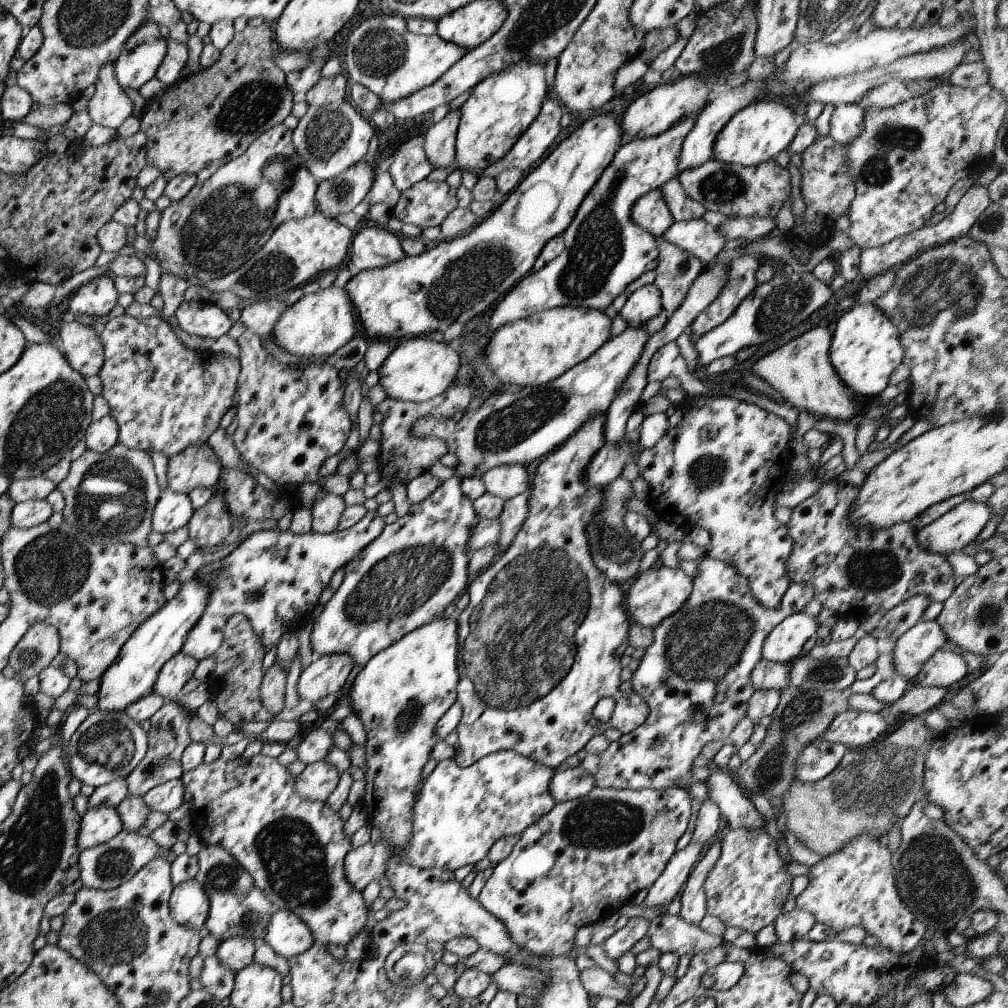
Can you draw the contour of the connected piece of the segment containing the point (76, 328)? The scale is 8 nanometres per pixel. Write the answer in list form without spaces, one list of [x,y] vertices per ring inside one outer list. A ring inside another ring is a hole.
[[[76,321],[64,323],[59,330],[62,355],[69,366],[85,379],[97,375],[103,364],[103,346],[99,334],[89,325]]]

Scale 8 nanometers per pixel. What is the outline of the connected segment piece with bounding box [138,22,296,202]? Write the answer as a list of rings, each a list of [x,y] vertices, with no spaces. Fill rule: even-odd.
[[[267,22],[258,26],[245,25],[243,30],[234,33],[231,42],[220,50],[217,60],[211,66],[201,69],[193,76],[177,79],[166,90],[159,90],[142,105],[143,113],[139,114],[139,131],[146,134],[146,165],[154,166],[159,171],[153,184],[143,190],[144,198],[155,202],[163,194],[168,180],[178,174],[197,174],[209,164],[218,166],[227,164],[241,156],[259,134],[290,114],[291,106],[296,101],[291,90],[285,86],[285,73],[273,64],[272,49],[274,34]]]

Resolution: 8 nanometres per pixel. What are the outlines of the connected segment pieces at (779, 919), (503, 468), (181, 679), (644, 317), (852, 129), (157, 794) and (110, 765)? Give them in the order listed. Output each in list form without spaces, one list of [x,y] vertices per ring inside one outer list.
[[[794,908],[790,912],[780,913],[774,920],[774,933],[779,942],[793,942],[806,936],[816,923],[813,914]]]
[[[499,465],[480,476],[485,490],[504,501],[523,492],[528,492],[529,476],[524,465]]]
[[[181,650],[171,656],[156,674],[155,684],[153,685],[153,694],[157,694],[163,699],[173,700],[179,690],[189,678],[193,676],[193,671],[198,661],[187,654],[181,654]]]
[[[653,283],[637,288],[619,309],[619,316],[626,327],[641,328],[647,321],[661,312],[659,290]]]
[[[857,104],[836,105],[829,118],[829,136],[837,144],[847,144],[863,130],[864,110]]]
[[[179,778],[158,784],[143,794],[142,799],[150,811],[168,814],[183,802],[184,784]]]
[[[91,710],[71,734],[67,750],[72,777],[81,785],[97,788],[117,777],[125,778],[133,770],[145,756],[147,734],[124,712]]]

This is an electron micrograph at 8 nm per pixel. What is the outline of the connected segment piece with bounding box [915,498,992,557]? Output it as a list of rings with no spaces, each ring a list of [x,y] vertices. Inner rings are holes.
[[[968,498],[957,504],[915,533],[921,550],[947,557],[969,546],[991,518],[985,502],[971,502]]]

